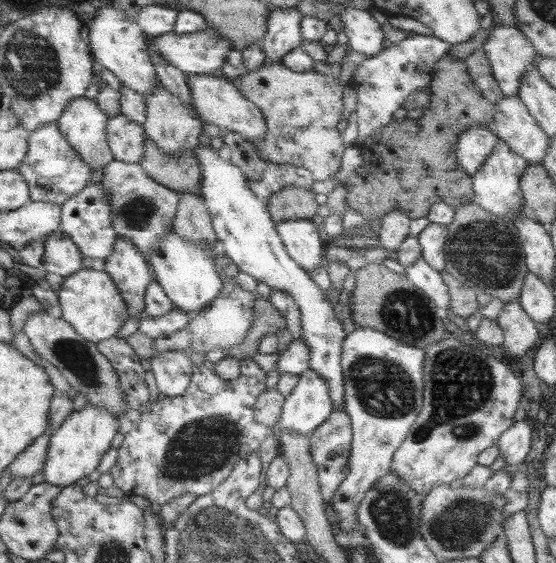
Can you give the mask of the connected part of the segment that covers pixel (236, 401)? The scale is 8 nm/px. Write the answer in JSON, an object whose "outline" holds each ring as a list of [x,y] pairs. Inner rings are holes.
{"outline":[[[113,337],[112,339],[103,340],[98,343],[99,351],[110,359],[110,362],[114,365],[117,373],[120,374],[120,381],[122,381],[122,390],[127,396],[127,404],[129,407],[125,413],[121,414],[119,418],[119,423],[121,428],[119,428],[119,433],[124,436],[121,447],[119,448],[118,462],[114,468],[111,468],[110,473],[114,477],[115,486],[117,491],[123,493],[126,496],[142,496],[149,499],[150,502],[159,505],[166,504],[170,502],[173,498],[178,498],[179,496],[184,496],[187,494],[195,494],[198,496],[210,494],[220,483],[224,483],[226,479],[229,478],[230,473],[234,470],[237,461],[240,459],[245,459],[250,453],[257,454],[263,462],[263,476],[267,476],[267,470],[269,466],[273,463],[273,460],[278,456],[282,455],[281,441],[278,439],[279,431],[277,428],[266,426],[265,424],[260,424],[257,421],[257,416],[255,415],[255,404],[257,403],[258,397],[267,390],[266,388],[266,371],[262,370],[262,367],[252,358],[250,365],[245,363],[242,367],[242,376],[236,378],[235,380],[225,380],[218,376],[215,369],[206,368],[204,365],[195,366],[195,371],[192,376],[192,381],[190,387],[185,392],[184,395],[172,396],[172,398],[164,399],[160,398],[158,402],[150,402],[150,388],[146,384],[147,376],[146,370],[142,368],[140,364],[140,357],[136,354],[136,351],[131,347],[131,344],[127,339]]]}

